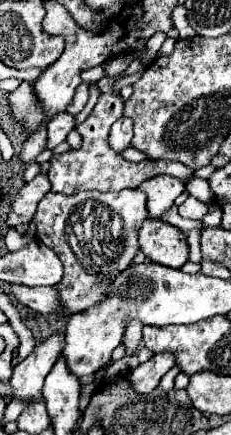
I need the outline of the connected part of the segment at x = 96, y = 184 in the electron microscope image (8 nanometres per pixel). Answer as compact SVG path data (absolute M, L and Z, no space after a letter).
M101 93L95 109L91 111L91 115L77 125L79 135L83 137L83 147L79 151L67 151L67 153L59 153L51 159L51 171L49 171L49 181L51 181L51 191L59 191L59 193L77 193L77 191L121 191L125 187L139 187L143 181L155 177L155 175L171 175L181 179L185 185L195 177L195 171L191 171L187 165L181 165L177 161L141 161L141 163L131 163L125 161L119 153L115 153L111 149L111 145L107 145L107 137L111 125L123 117L123 97L121 95L113 95L113 93Z

